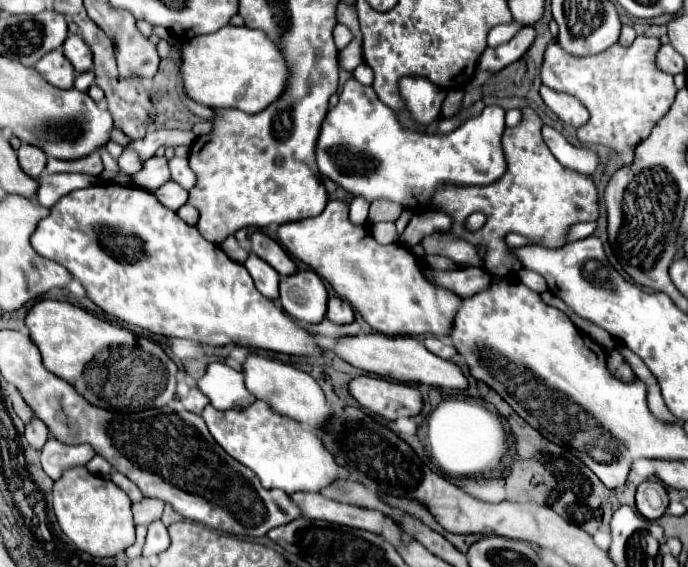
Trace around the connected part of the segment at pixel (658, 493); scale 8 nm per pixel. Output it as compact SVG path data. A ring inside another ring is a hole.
M642 482L636 490L636 508L646 520L658 520L668 508L668 494L660 482Z

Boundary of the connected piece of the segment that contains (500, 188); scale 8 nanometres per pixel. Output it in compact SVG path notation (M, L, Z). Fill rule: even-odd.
M524 108L522 124L506 128L502 134L506 174L500 180L488 186L440 184L428 202L432 210L440 210L452 218L450 236L462 238L476 248L486 248L484 266L490 274L506 276L522 268L522 262L506 244L506 234L516 232L530 238L534 244L561 248L566 245L566 230L570 224L598 218L598 194L594 182L588 176L566 170L544 144L540 128L540 118L530 108ZM472 212L484 212L488 218L484 228L478 232L468 232L464 228L464 220Z

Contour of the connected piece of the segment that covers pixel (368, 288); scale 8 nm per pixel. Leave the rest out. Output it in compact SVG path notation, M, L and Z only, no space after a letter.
M330 200L326 210L314 218L282 224L278 240L284 250L314 270L338 298L350 306L372 326L374 332L386 336L448 336L458 308L464 298L452 290L434 284L426 276L424 262L404 244L378 244L368 226L348 220L348 204Z

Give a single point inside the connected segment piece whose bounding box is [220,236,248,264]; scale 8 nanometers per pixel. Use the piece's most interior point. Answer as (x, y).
(231, 248)

